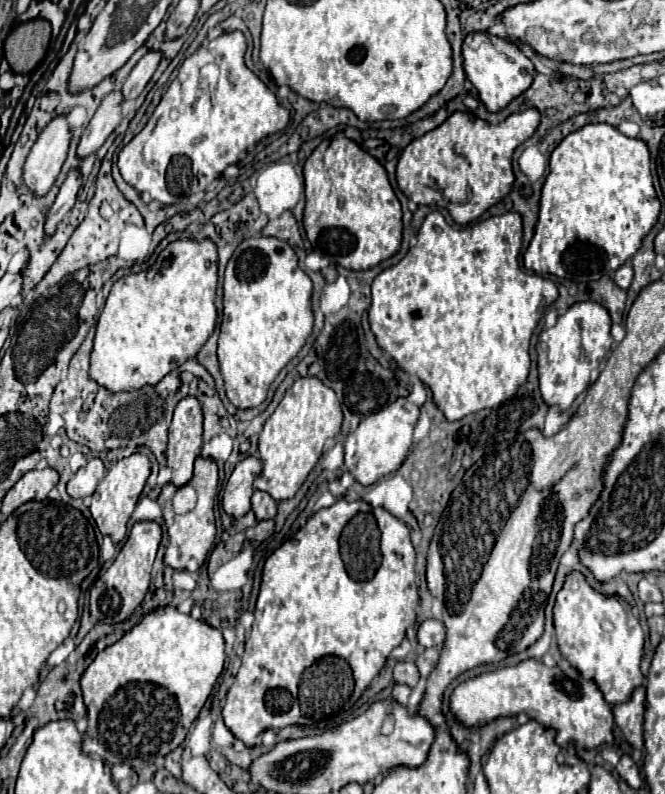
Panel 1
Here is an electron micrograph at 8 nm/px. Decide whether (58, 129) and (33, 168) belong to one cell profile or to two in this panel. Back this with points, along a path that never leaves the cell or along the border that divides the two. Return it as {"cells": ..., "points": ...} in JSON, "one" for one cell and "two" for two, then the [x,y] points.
{"cells":"one","points":[[49,151]]}

